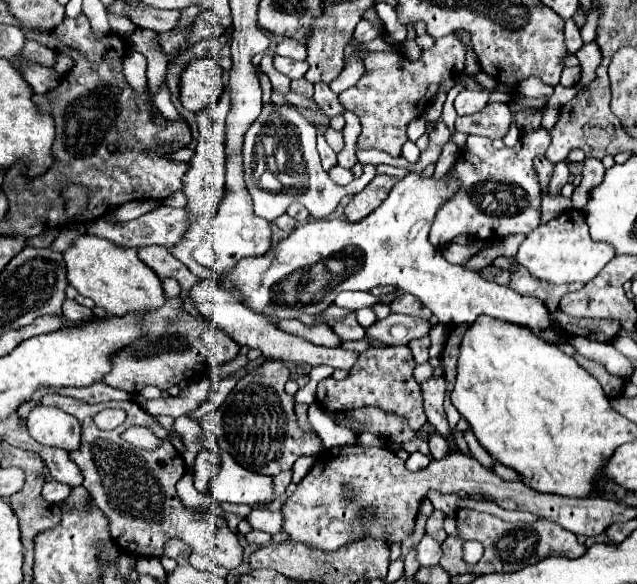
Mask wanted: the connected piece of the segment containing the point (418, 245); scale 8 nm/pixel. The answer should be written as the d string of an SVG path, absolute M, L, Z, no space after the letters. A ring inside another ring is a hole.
M453 168L439 180L423 178L419 172L407 174L391 188L387 200L357 224L349 224L347 220L305 222L265 256L241 260L231 272L221 276L219 286L235 294L253 312L279 318L297 318L301 314L317 316L331 306L343 290L369 292L375 286L395 286L417 296L445 326L473 324L477 316L485 314L495 320L525 326L545 342L555 342L561 330L553 324L541 300L489 282L465 266L449 264L443 254L429 244L427 234L437 210L461 188L459 180L451 174Z

